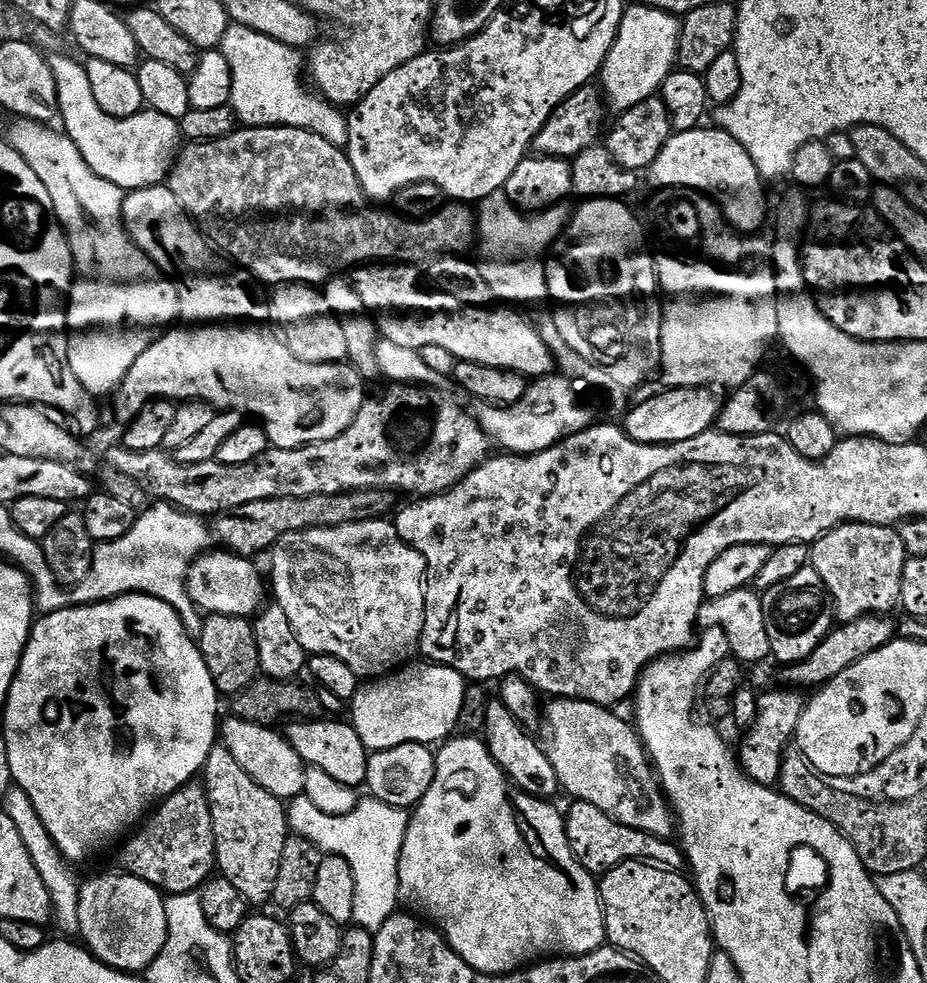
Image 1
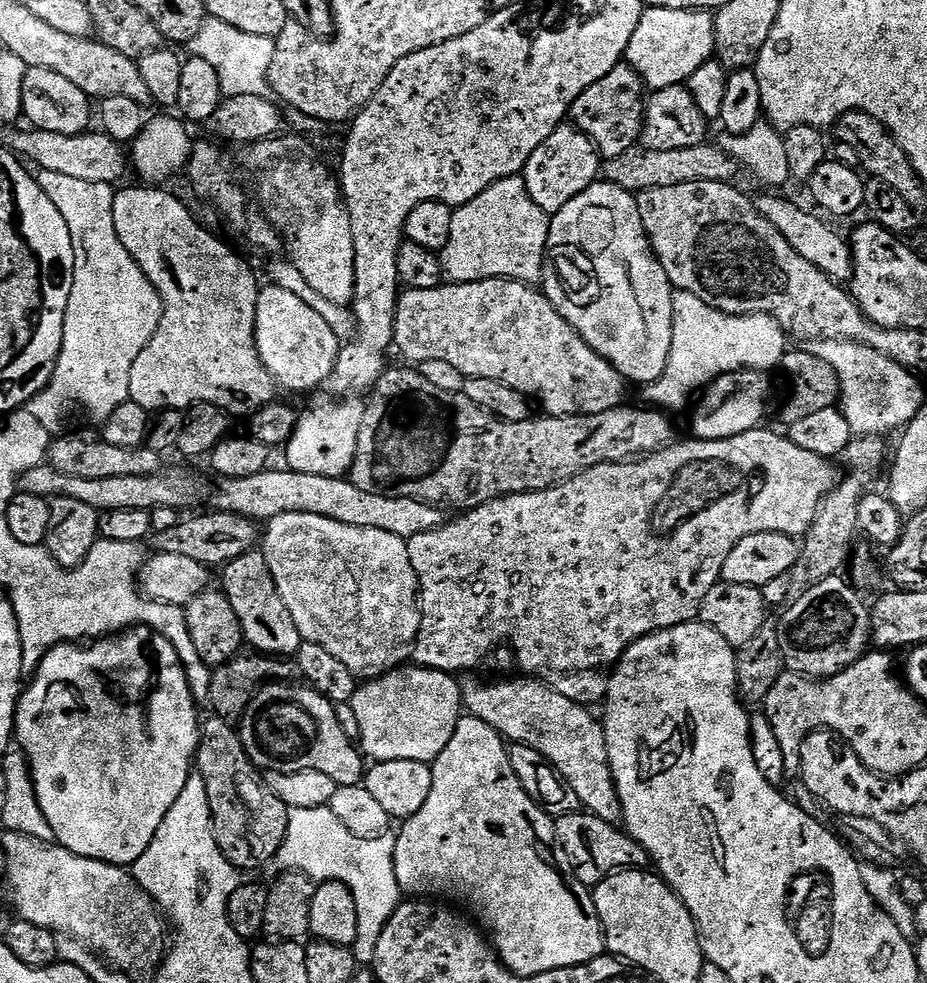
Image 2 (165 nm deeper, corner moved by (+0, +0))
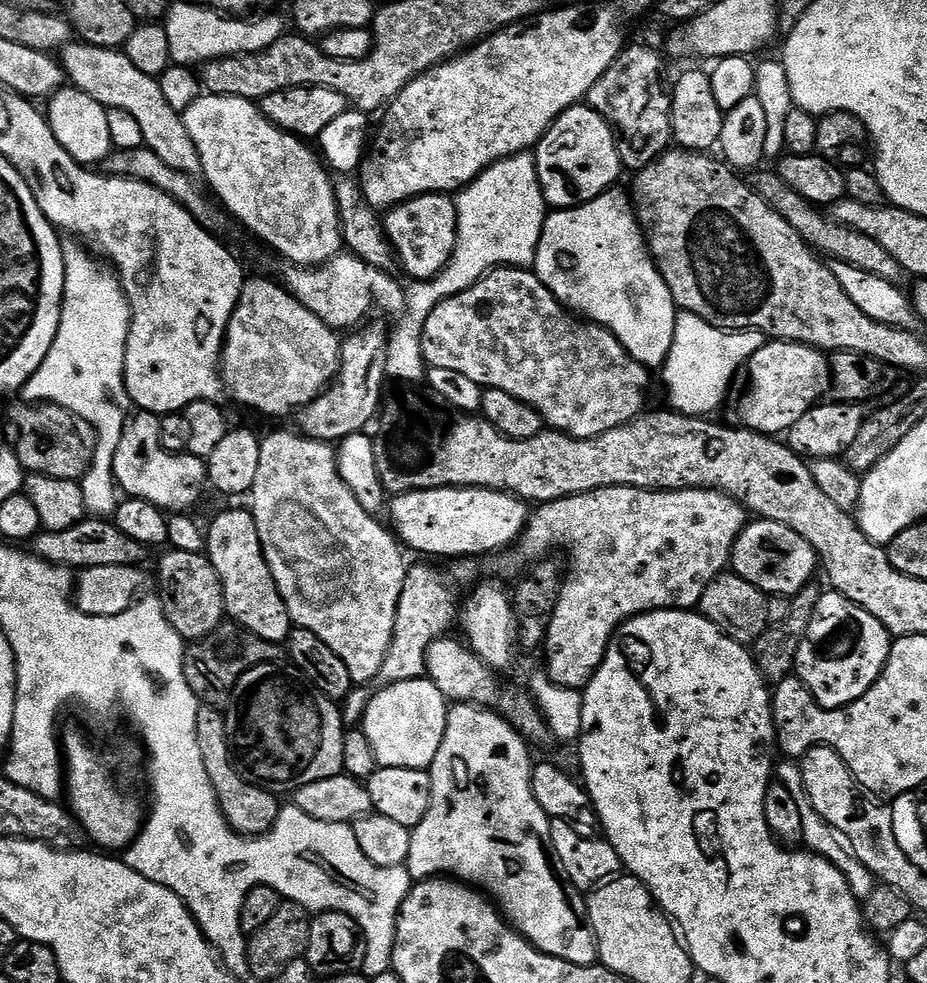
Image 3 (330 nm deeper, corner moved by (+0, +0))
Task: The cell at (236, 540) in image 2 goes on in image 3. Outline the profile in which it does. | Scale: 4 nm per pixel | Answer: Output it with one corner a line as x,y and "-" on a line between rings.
86,518
78,526
70,530
58,532
41,531
35,540
31,541
31,551
41,560
58,565
59,568
83,570
94,566
136,566
148,556
149,549
145,545
134,542
134,538
126,538
115,523
104,518

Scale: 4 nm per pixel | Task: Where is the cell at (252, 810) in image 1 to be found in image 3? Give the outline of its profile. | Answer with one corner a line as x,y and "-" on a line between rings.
201,703
196,723
198,750
202,750
202,762
206,762
206,774
210,774
210,782
214,786
220,813
226,818
228,825
242,836
261,836
274,826
282,804
281,801
276,801
279,800
277,793
254,786
236,769
232,750
228,747
224,717
225,713
219,707

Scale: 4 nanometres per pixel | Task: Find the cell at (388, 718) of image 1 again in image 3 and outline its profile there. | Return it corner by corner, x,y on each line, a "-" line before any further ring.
427,678
419,680
407,680
406,682
398,682
397,684
386,684
377,687
377,692
374,691
368,697
368,705
364,707
362,713
362,731
369,744
372,747
373,754
376,756
376,763
381,768
389,768
390,766
402,766
403,768
422,768
425,770
431,769
434,758
438,754
438,746
442,746
442,738
446,734
446,722
448,721
448,710
450,707
449,701
445,700
442,690
438,690
438,686
434,686
434,682

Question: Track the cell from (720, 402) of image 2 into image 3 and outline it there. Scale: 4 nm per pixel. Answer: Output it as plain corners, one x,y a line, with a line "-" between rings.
769,339
748,361
747,372
748,393
740,400
739,423
752,432
763,432
765,436
773,438
787,433
788,428
794,426
794,422
798,422
802,414
806,414
806,410
825,399
826,393
832,387
832,365
829,357
821,349
789,340

